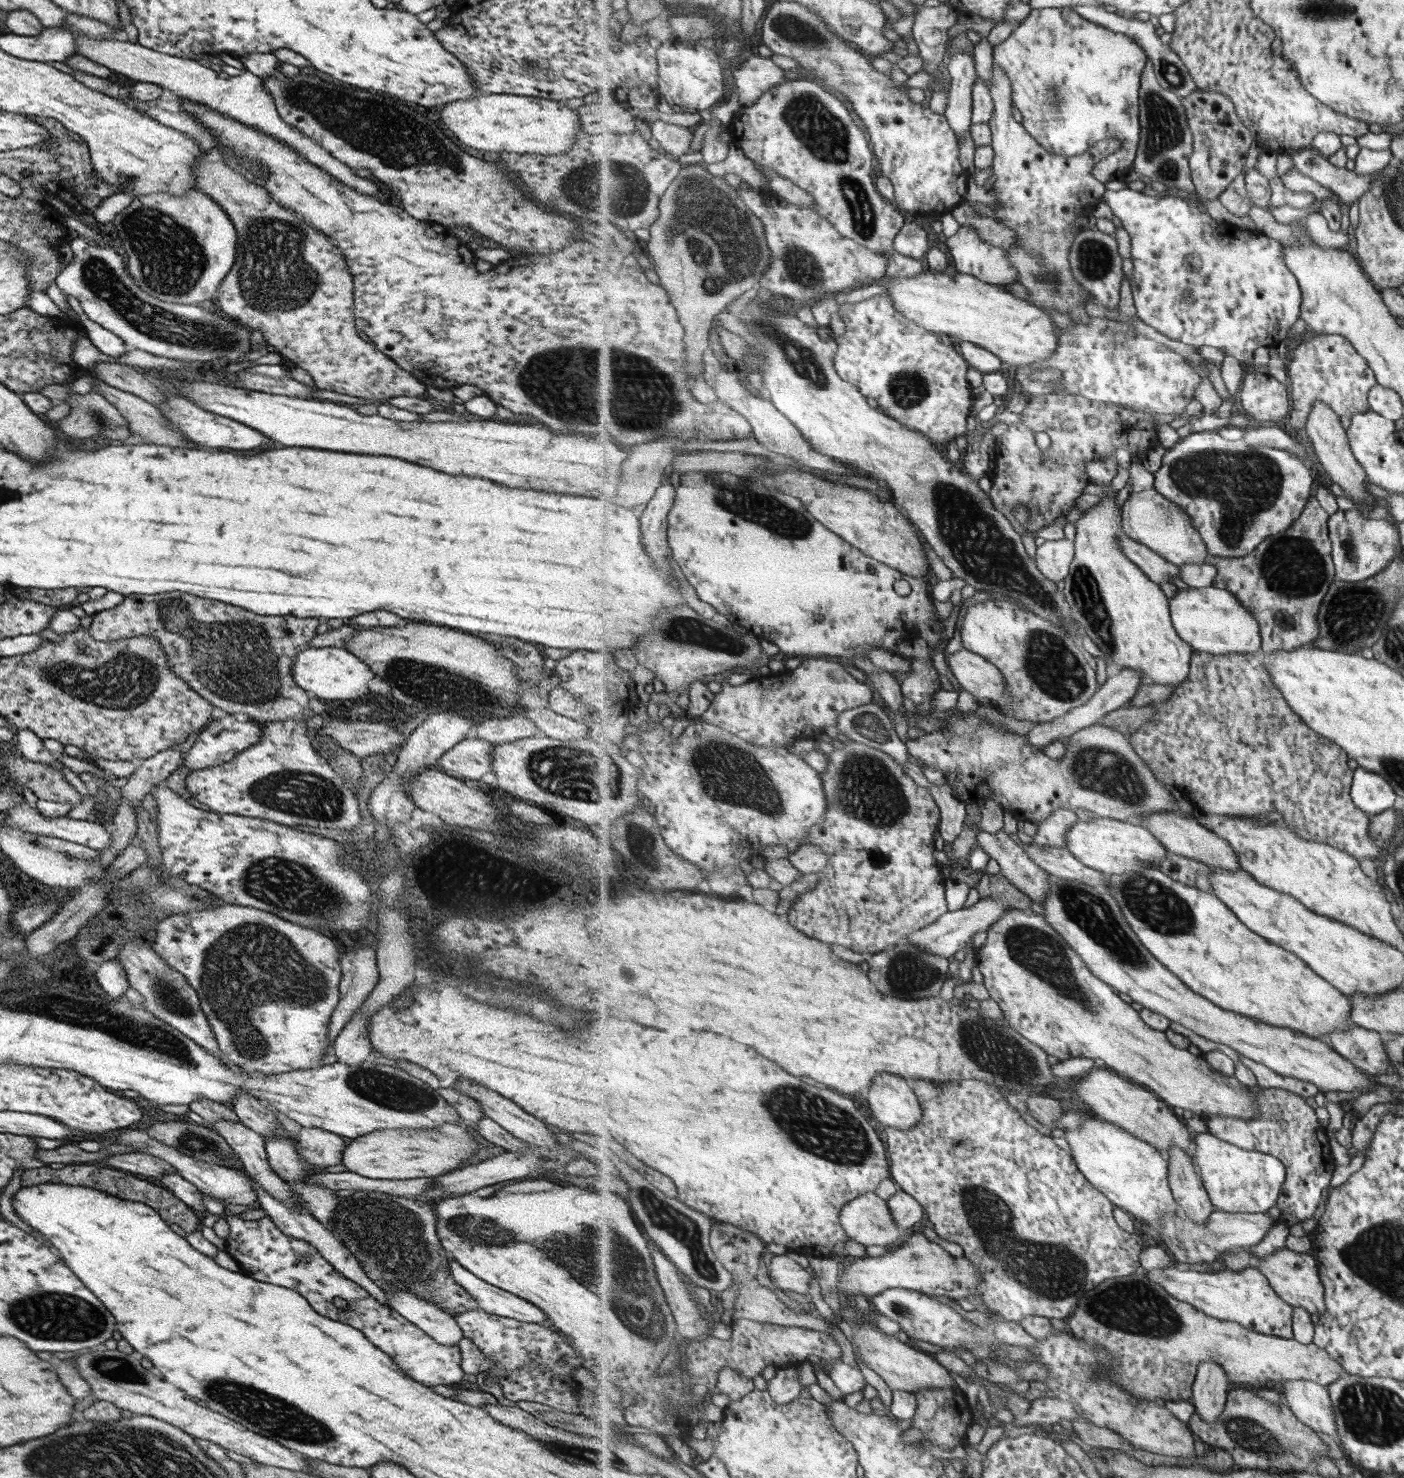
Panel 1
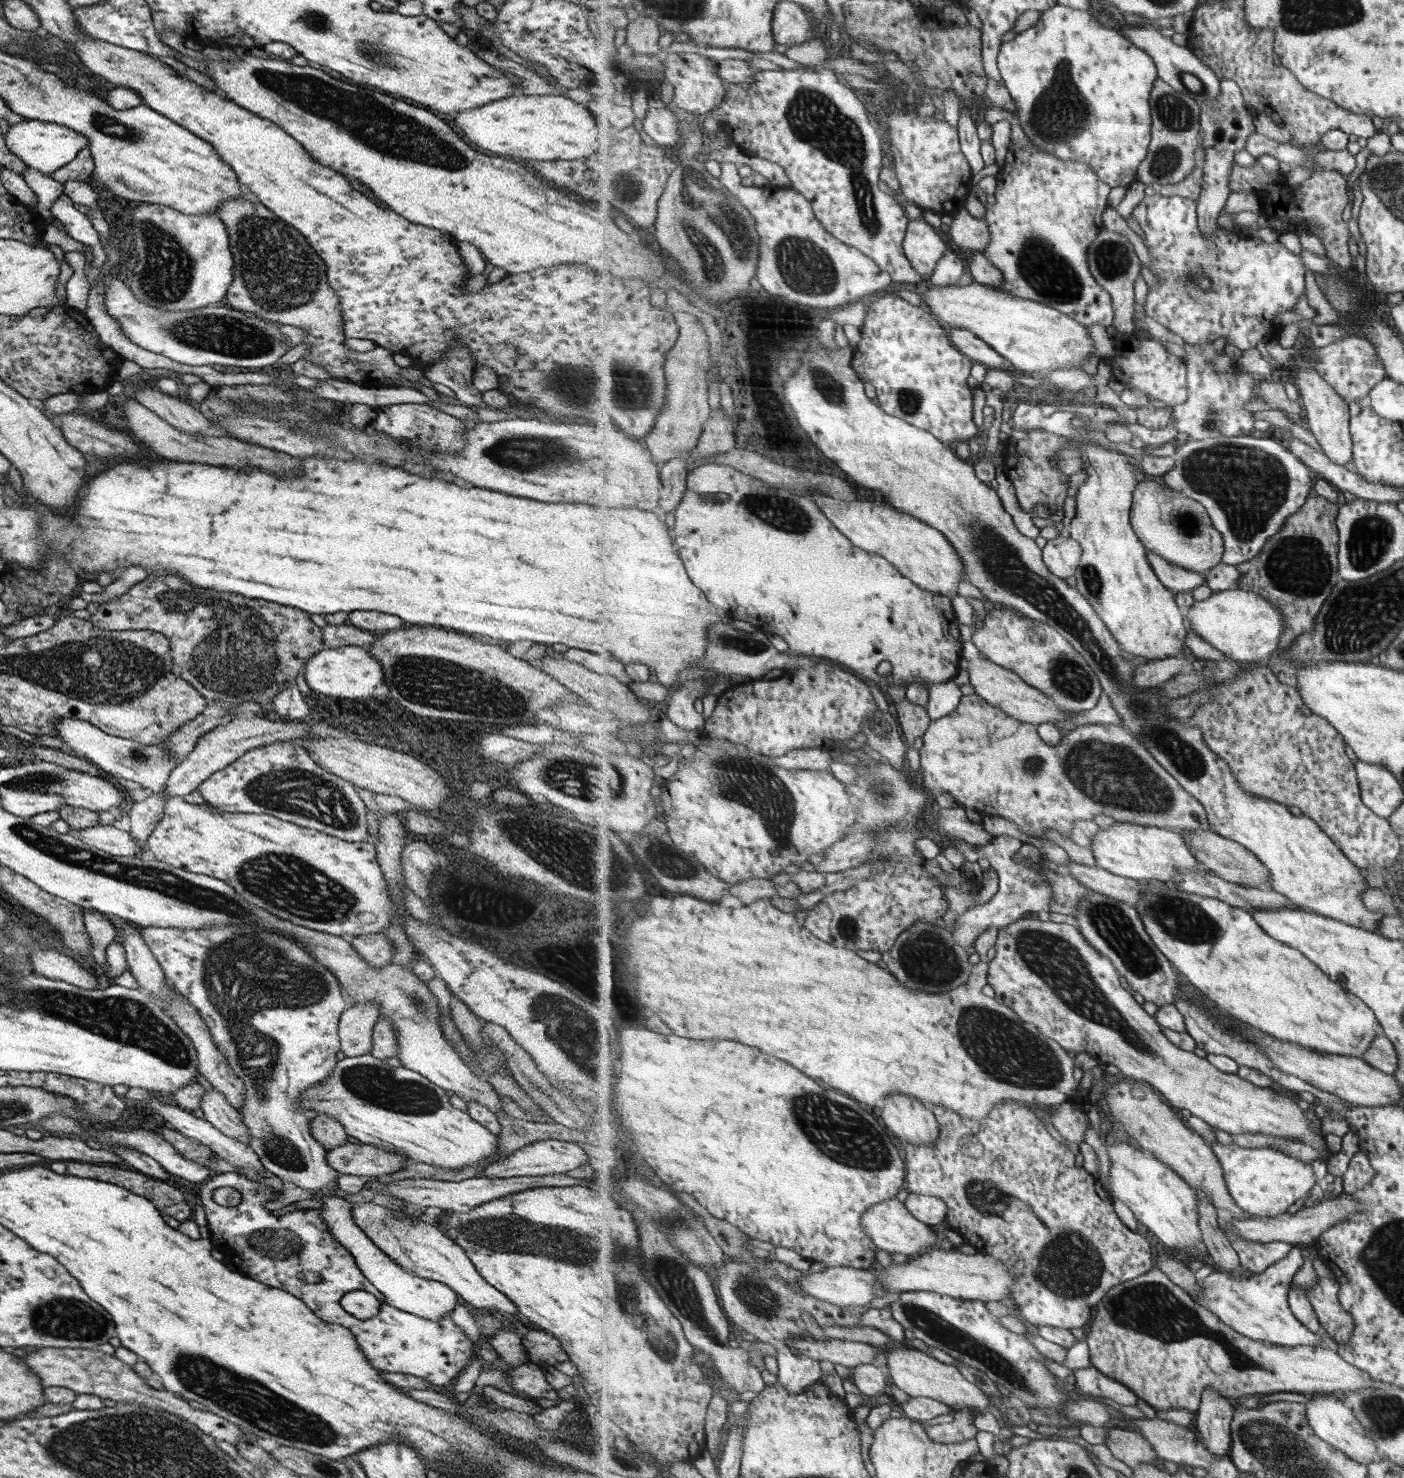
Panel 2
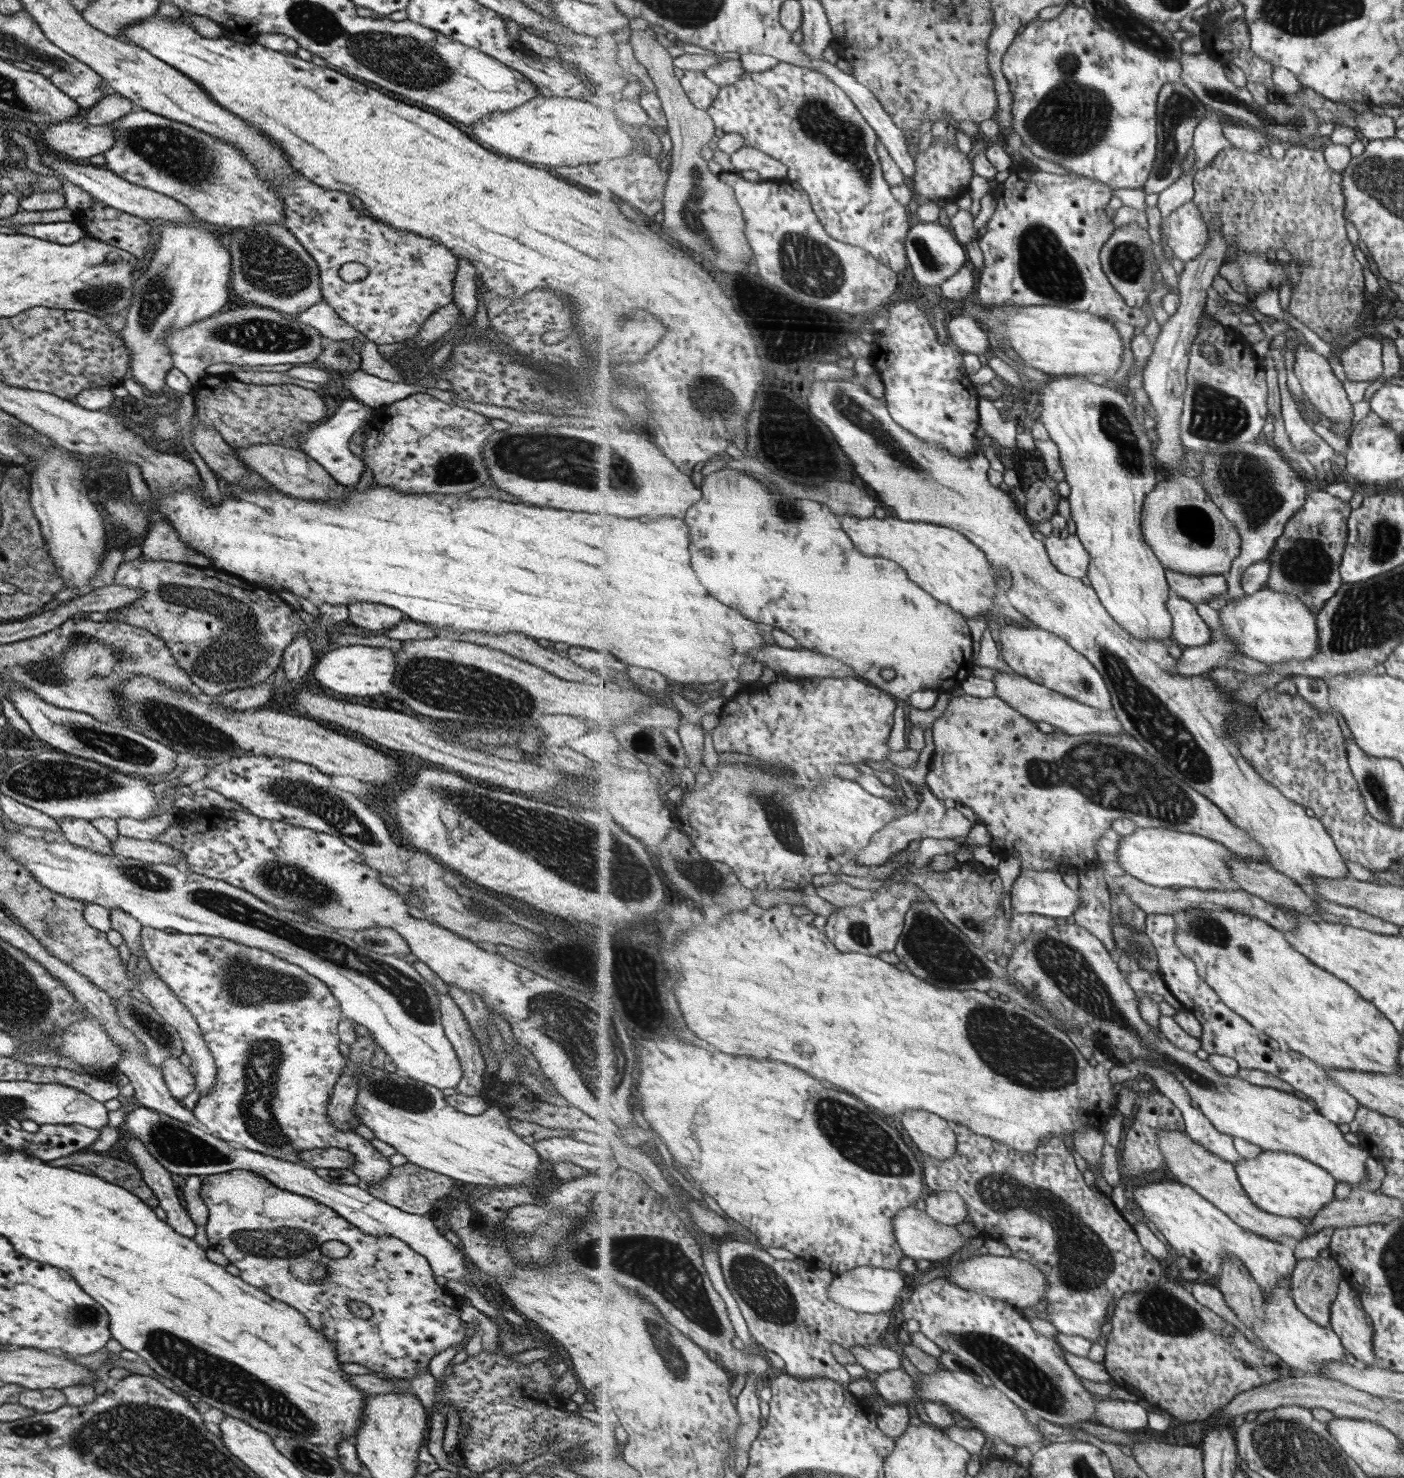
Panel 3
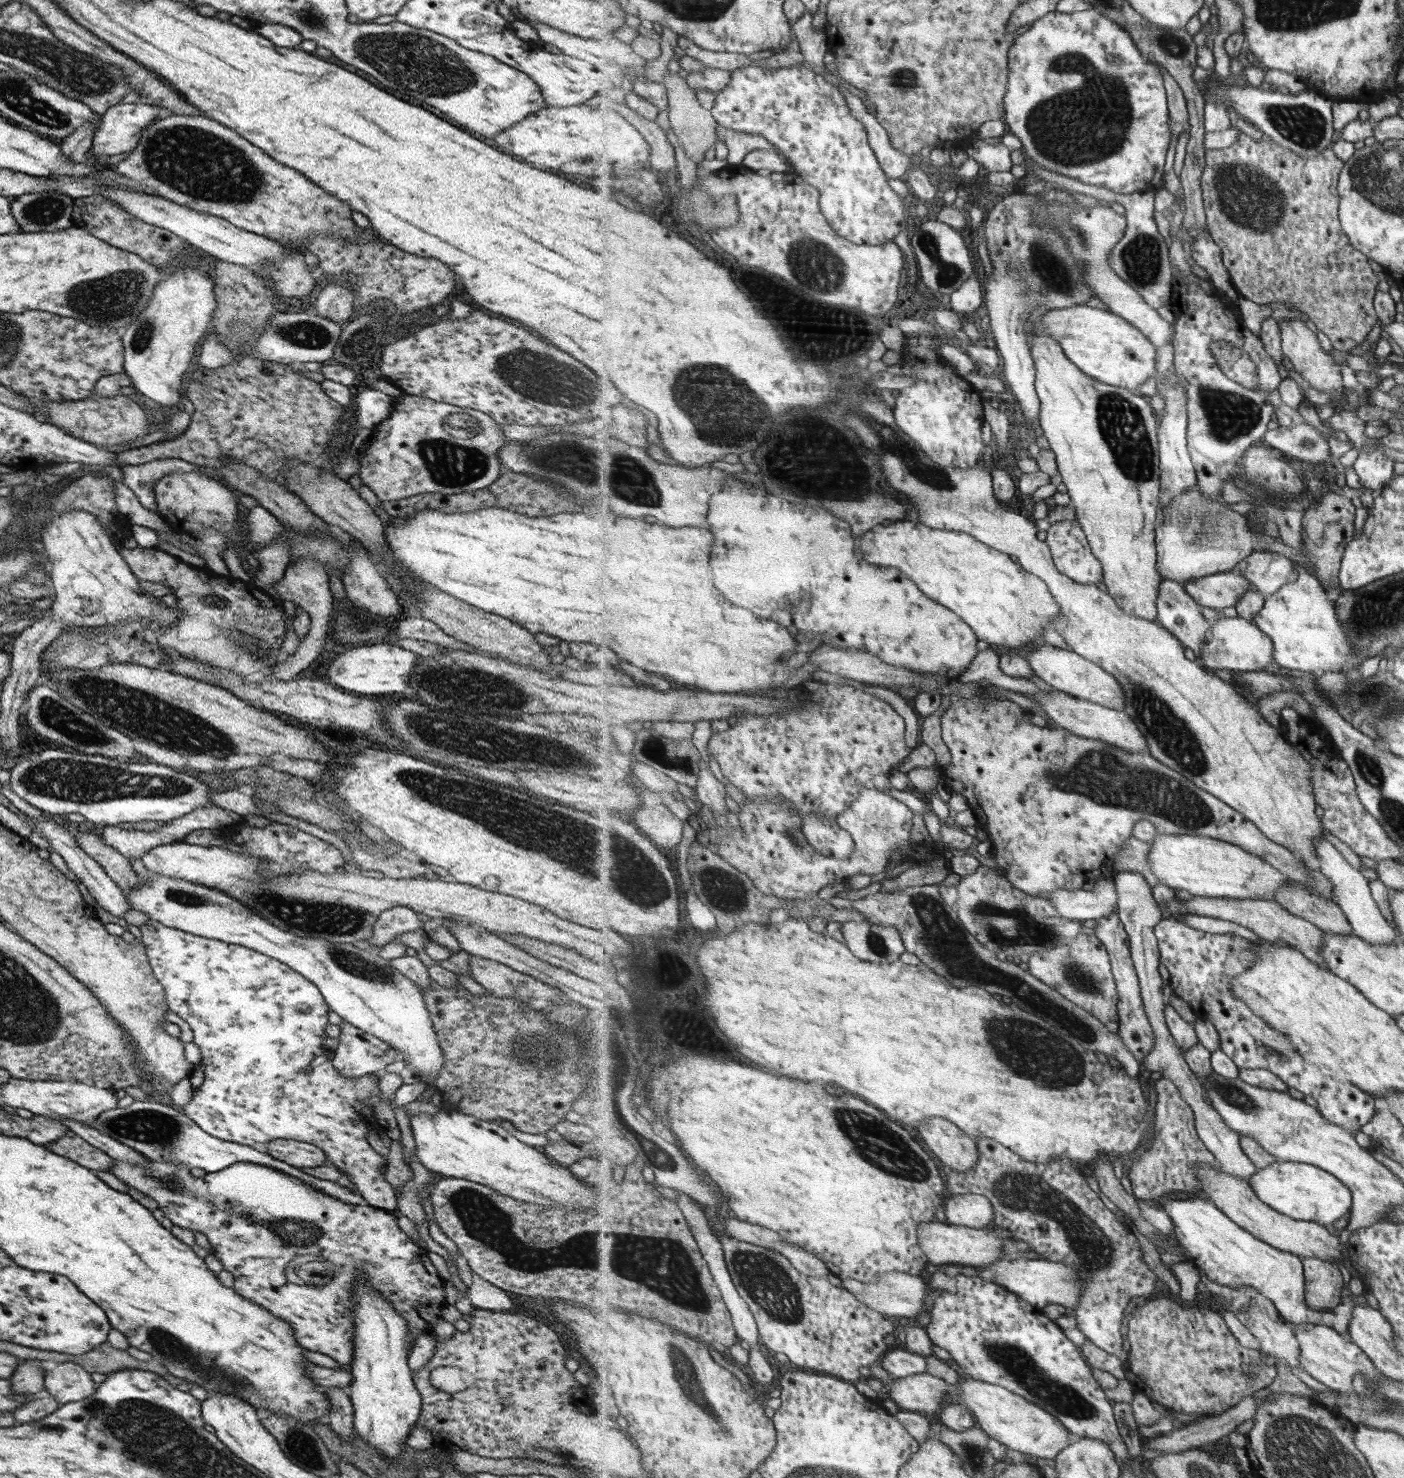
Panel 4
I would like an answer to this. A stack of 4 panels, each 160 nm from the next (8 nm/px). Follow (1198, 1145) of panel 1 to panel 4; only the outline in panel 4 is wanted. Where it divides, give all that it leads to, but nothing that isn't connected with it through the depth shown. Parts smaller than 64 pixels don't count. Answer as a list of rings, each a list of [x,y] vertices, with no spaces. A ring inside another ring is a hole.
[[[1279,1160],[1267,1168],[1258,1169],[1249,1182],[1263,1202],[1294,1220],[1331,1226],[1345,1214],[1352,1213],[1354,1198],[1351,1189],[1317,1165]]]

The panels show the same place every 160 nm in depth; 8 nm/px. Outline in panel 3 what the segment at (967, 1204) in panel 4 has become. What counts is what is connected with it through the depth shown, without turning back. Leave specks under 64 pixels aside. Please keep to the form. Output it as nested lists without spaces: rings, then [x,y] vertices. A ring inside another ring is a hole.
[[[955,1191],[928,1193],[924,1200],[925,1212],[933,1220],[949,1226],[967,1222],[969,1207],[959,1193]]]

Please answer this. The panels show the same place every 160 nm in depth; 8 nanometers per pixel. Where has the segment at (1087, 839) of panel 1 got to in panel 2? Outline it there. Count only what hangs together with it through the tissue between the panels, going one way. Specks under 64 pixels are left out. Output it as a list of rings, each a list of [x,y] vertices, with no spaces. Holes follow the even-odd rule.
[[[1115,822],[1108,829],[1100,830],[1090,848],[1097,862],[1096,866],[1116,876],[1137,881],[1170,881],[1179,872],[1202,868],[1200,860],[1192,853],[1184,834],[1167,828]]]

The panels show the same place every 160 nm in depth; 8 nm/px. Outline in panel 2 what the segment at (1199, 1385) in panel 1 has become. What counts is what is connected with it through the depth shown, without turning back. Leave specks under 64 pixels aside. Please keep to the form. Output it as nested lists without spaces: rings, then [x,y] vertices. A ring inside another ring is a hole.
[[[1214,1388],[1203,1391],[1196,1426],[1205,1446],[1217,1455],[1230,1455],[1232,1450],[1232,1422],[1234,1410],[1229,1398]]]

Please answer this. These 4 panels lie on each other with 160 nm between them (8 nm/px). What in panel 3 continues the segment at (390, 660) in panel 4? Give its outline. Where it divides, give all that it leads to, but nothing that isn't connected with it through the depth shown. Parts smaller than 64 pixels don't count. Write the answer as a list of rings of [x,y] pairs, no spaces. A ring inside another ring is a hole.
[[[342,646],[333,649],[321,658],[318,658],[312,666],[311,676],[321,686],[349,696],[375,696],[383,694],[391,688],[391,678],[395,672],[395,658],[393,652],[387,648],[371,648],[371,646]]]

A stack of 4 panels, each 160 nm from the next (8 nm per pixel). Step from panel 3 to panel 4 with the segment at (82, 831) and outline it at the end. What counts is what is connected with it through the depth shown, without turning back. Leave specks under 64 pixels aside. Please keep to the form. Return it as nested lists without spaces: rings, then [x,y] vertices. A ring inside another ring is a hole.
[[[85,832],[77,833],[74,840],[87,856],[97,862],[122,893],[125,893],[125,890],[130,890],[131,887],[137,887],[141,882],[129,865],[128,858],[105,844],[100,839],[99,833],[94,832],[93,835]]]

